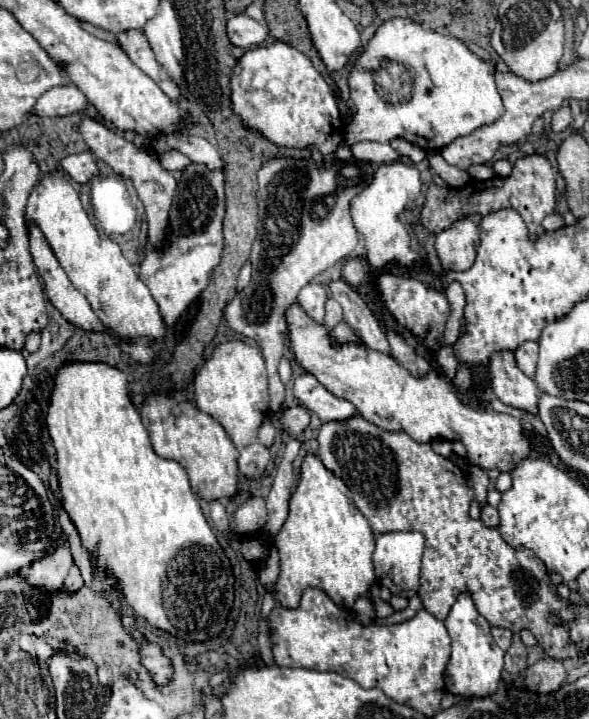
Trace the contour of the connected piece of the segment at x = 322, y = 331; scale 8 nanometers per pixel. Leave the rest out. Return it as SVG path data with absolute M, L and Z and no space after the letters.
M297 304L285 312L285 320L295 362L313 374L329 392L353 402L357 412L371 424L387 432L403 430L417 442L433 442L439 438L449 442L461 440L467 448L467 462L483 470L511 472L517 462L531 456L533 448L523 434L523 422L519 418L465 406L455 396L451 382L435 370L425 378L415 378L393 356L357 344L337 346L327 326L313 322Z

